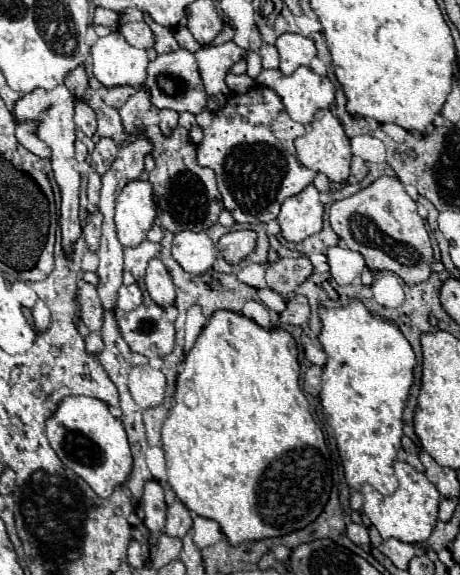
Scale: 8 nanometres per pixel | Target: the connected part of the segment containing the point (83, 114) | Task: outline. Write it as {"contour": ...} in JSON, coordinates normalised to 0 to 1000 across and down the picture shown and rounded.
{"contour":[[[165,176],[161,193],[165,193],[165,200],[161,200],[165,224],[174,224],[183,235],[200,238],[209,231],[209,197],[204,197],[204,190],[196,190],[178,176]]]}

